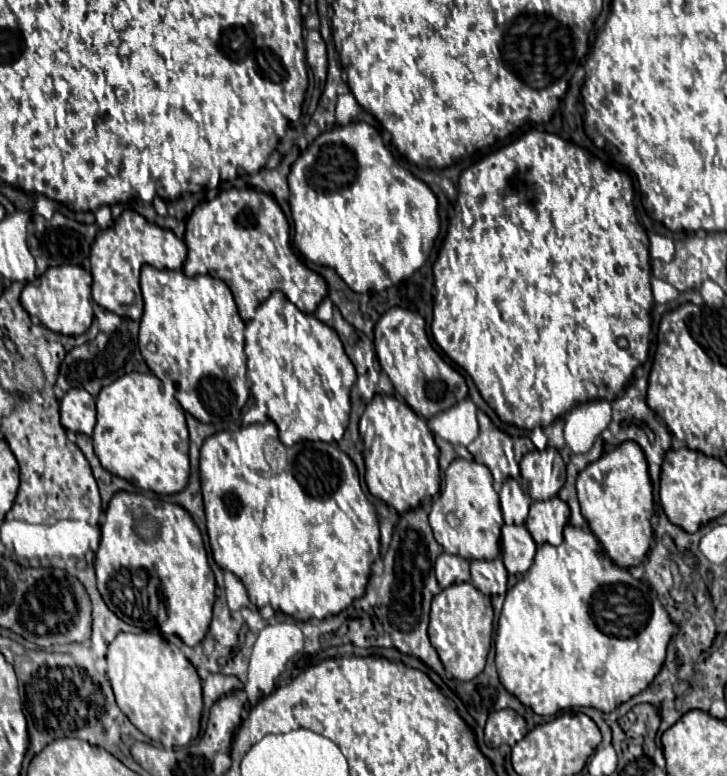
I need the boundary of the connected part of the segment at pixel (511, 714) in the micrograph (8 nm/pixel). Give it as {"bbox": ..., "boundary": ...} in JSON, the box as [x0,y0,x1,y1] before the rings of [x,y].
{"bbox":[485,708,527,746],"boundary":[[[511,708],[491,712],[485,726],[485,738],[493,746],[509,744],[515,746],[527,734],[525,720]]]}

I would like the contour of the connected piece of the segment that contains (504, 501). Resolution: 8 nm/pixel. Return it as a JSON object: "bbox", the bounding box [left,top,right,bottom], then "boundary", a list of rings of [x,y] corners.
{"bbox":[499,478,533,524],"boundary":[[[507,478],[503,482],[499,498],[501,498],[501,510],[503,510],[505,524],[523,524],[533,500],[519,482],[513,478]]]}

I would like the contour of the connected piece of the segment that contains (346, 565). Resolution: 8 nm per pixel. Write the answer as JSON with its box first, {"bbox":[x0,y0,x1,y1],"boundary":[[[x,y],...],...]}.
{"bbox":[201,420,379,622],"boundary":[[[269,420],[265,424],[251,424],[245,426],[237,432],[217,432],[213,436],[209,436],[203,446],[201,446],[201,494],[206,515],[207,534],[209,536],[209,544],[211,544],[211,552],[213,552],[213,560],[217,562],[219,568],[233,572],[247,588],[251,604],[257,608],[263,608],[267,604],[271,604],[277,612],[289,614],[299,622],[307,622],[307,620],[323,620],[327,616],[339,614],[341,610],[345,610],[355,598],[363,596],[367,580],[371,576],[371,564],[379,558],[379,520],[377,520],[377,512],[375,506],[367,500],[363,488],[361,488],[361,480],[359,480],[359,472],[355,462],[343,452],[339,450],[335,444],[327,444],[327,442],[299,442],[297,446],[287,450],[287,466],[281,474],[273,474],[271,466],[267,464],[265,456],[263,456],[263,446],[269,438],[277,438],[277,426]]]}

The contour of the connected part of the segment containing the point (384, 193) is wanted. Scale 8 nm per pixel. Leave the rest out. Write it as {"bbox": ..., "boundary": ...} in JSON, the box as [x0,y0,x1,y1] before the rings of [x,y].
{"bbox":[287,122,439,290],"boundary":[[[353,122],[319,134],[295,160],[287,181],[297,250],[309,262],[333,268],[351,290],[391,288],[413,276],[426,262],[423,246],[433,246],[439,233],[437,198],[425,182],[395,162],[379,132],[367,122]]]}

